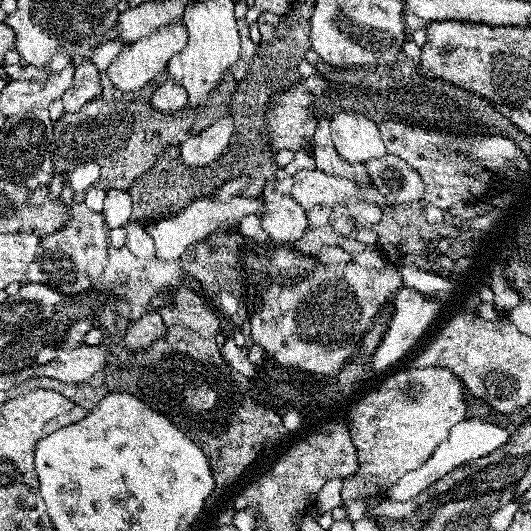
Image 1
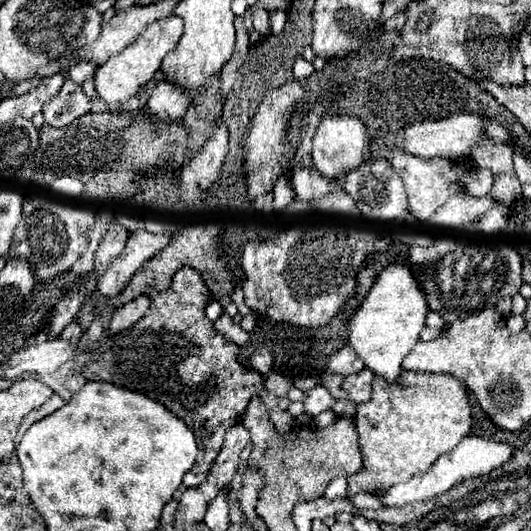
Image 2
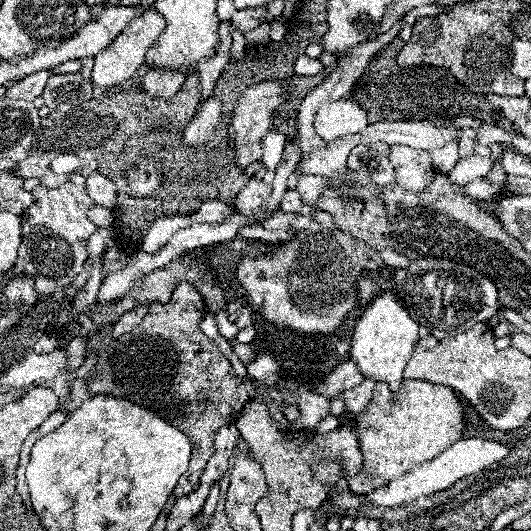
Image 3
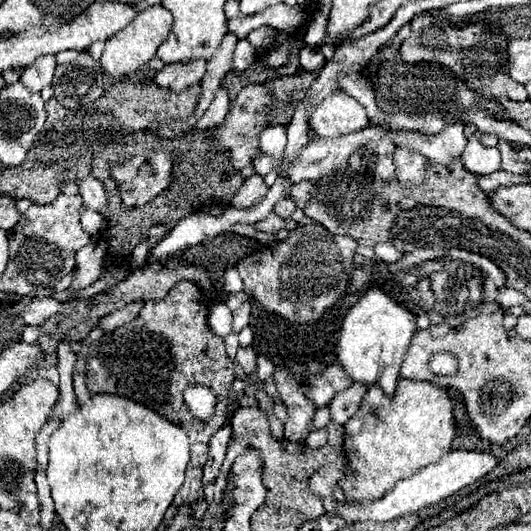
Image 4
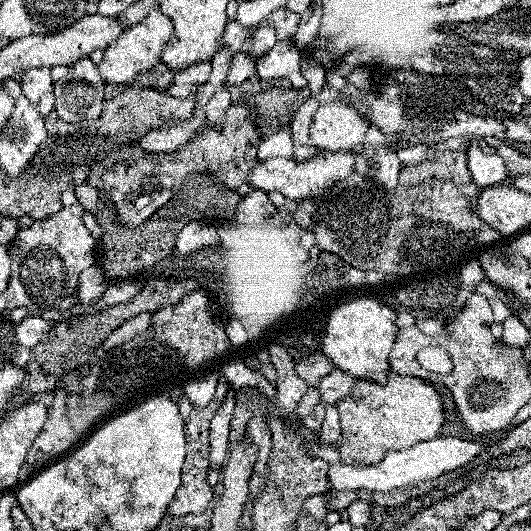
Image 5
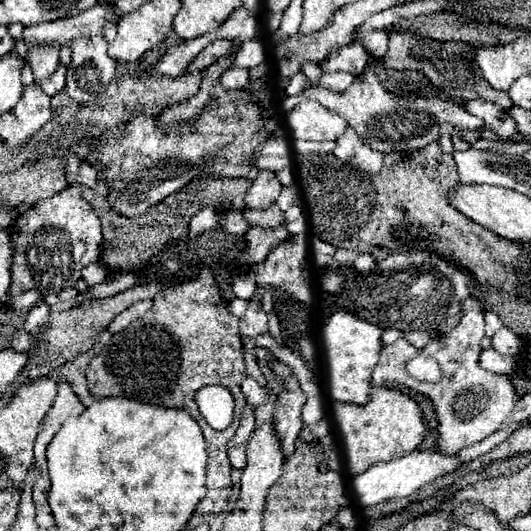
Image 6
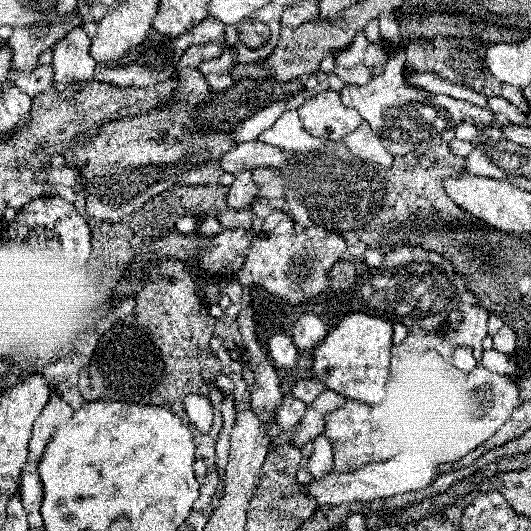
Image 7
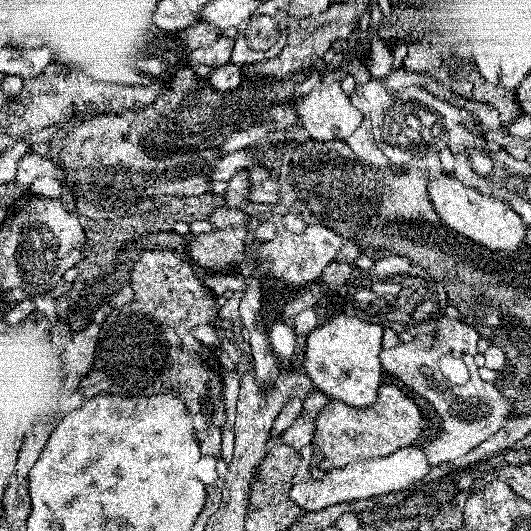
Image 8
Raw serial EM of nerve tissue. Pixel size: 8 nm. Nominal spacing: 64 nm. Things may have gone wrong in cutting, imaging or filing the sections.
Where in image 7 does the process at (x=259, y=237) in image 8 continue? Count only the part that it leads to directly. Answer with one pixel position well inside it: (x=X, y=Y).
(x=270, y=224)

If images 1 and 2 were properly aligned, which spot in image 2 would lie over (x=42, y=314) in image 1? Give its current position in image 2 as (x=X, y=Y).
(x=26, y=301)

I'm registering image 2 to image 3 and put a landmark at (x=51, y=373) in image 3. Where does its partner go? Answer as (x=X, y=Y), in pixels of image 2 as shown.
(x=41, y=364)

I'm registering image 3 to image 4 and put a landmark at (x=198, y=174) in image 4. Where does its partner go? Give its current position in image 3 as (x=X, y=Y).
(x=196, y=178)

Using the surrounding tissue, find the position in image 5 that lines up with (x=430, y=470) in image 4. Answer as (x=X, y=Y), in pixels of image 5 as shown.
(x=427, y=450)

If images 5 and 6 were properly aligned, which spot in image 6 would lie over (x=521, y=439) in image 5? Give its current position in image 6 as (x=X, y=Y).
(x=513, y=450)

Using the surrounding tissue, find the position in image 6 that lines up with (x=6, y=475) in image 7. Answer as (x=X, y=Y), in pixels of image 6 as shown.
(x=14, y=473)

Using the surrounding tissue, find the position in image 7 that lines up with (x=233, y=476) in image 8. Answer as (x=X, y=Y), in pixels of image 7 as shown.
(x=227, y=473)

